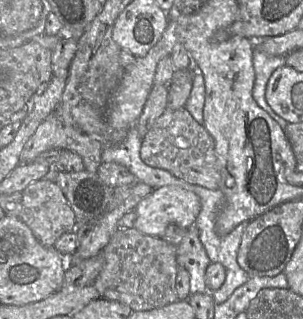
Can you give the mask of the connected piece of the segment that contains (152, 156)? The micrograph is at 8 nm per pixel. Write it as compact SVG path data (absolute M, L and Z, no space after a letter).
M186 108L165 109L142 138L140 157L154 168L164 169L178 179L211 190L219 189L221 174L215 154L215 142L205 127Z

